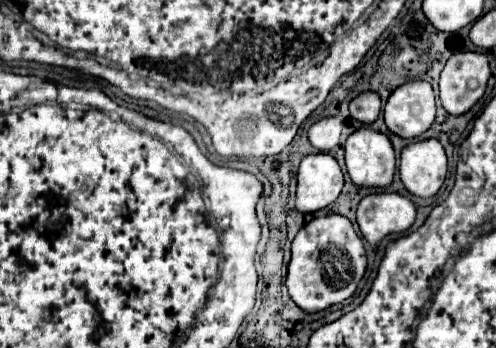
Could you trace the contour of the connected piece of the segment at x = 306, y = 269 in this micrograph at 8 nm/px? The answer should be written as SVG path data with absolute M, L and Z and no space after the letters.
M342 214L312 218L292 240L286 288L304 312L320 312L350 298L366 270L366 252L352 222Z

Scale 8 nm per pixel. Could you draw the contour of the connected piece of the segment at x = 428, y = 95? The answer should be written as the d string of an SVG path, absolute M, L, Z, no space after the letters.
M410 80L398 86L384 106L384 120L390 132L402 138L418 138L430 128L436 116L430 82Z

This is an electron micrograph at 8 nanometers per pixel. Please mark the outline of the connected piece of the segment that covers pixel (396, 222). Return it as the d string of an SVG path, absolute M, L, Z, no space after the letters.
M398 192L368 194L358 204L358 226L370 244L392 232L406 232L416 218L416 206Z

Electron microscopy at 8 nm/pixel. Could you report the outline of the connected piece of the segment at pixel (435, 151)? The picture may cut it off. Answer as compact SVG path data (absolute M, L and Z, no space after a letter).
M436 138L412 140L402 148L398 166L406 190L420 198L434 196L446 178L446 154Z

